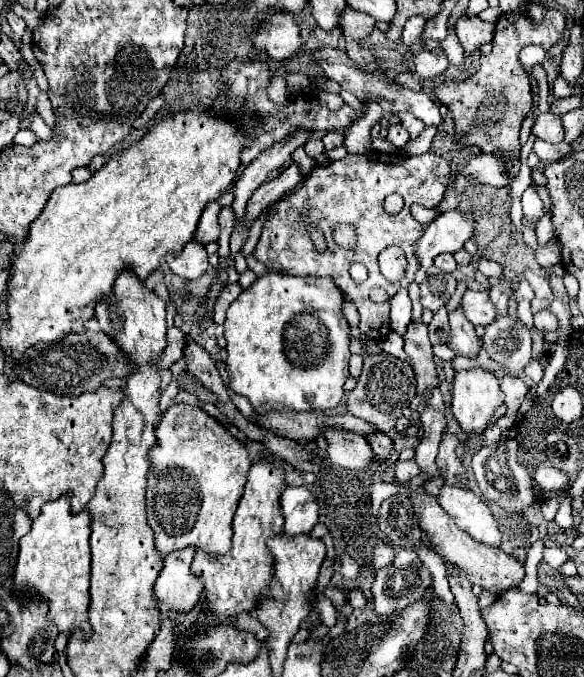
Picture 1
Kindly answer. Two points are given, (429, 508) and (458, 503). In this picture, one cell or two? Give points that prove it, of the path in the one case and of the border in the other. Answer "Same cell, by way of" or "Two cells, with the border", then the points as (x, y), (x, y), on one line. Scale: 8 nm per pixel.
Two cells, with the border (438, 498), (439, 505), (453, 518), (459, 529), (465, 531), (467, 535), (470, 535), (479, 543), (500, 548)

